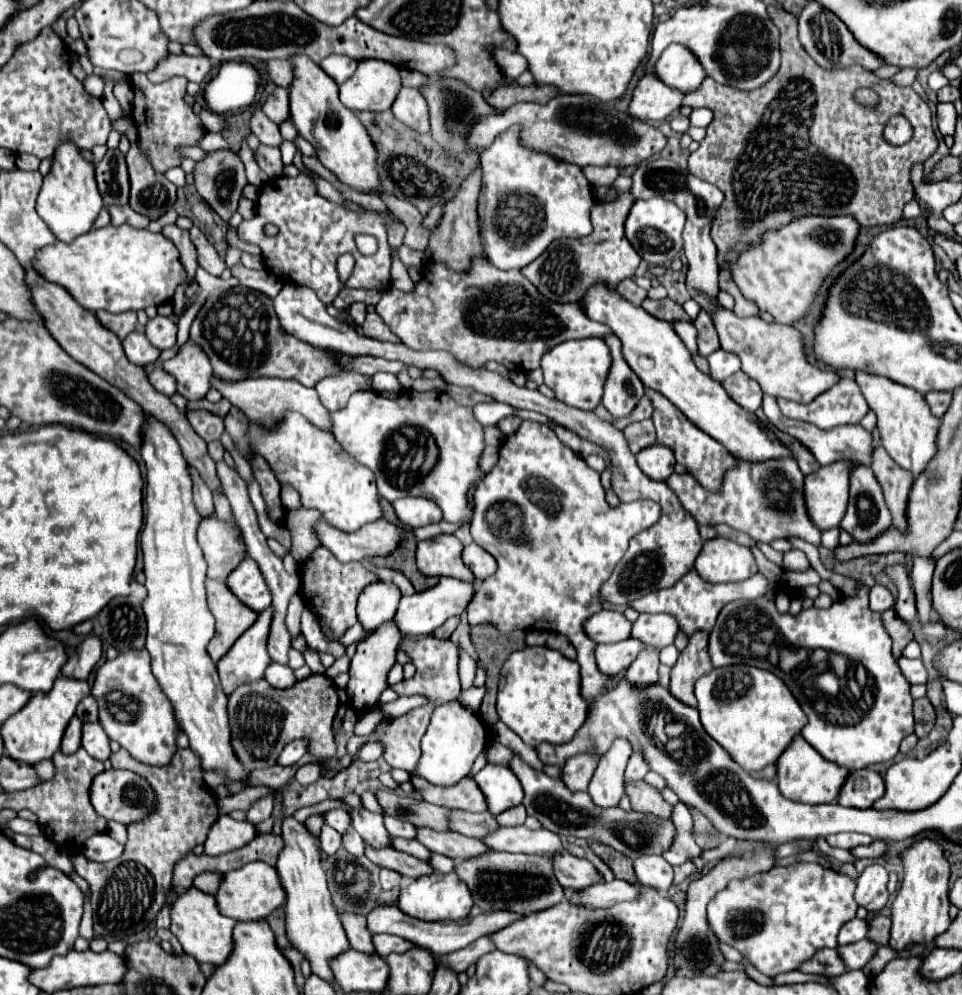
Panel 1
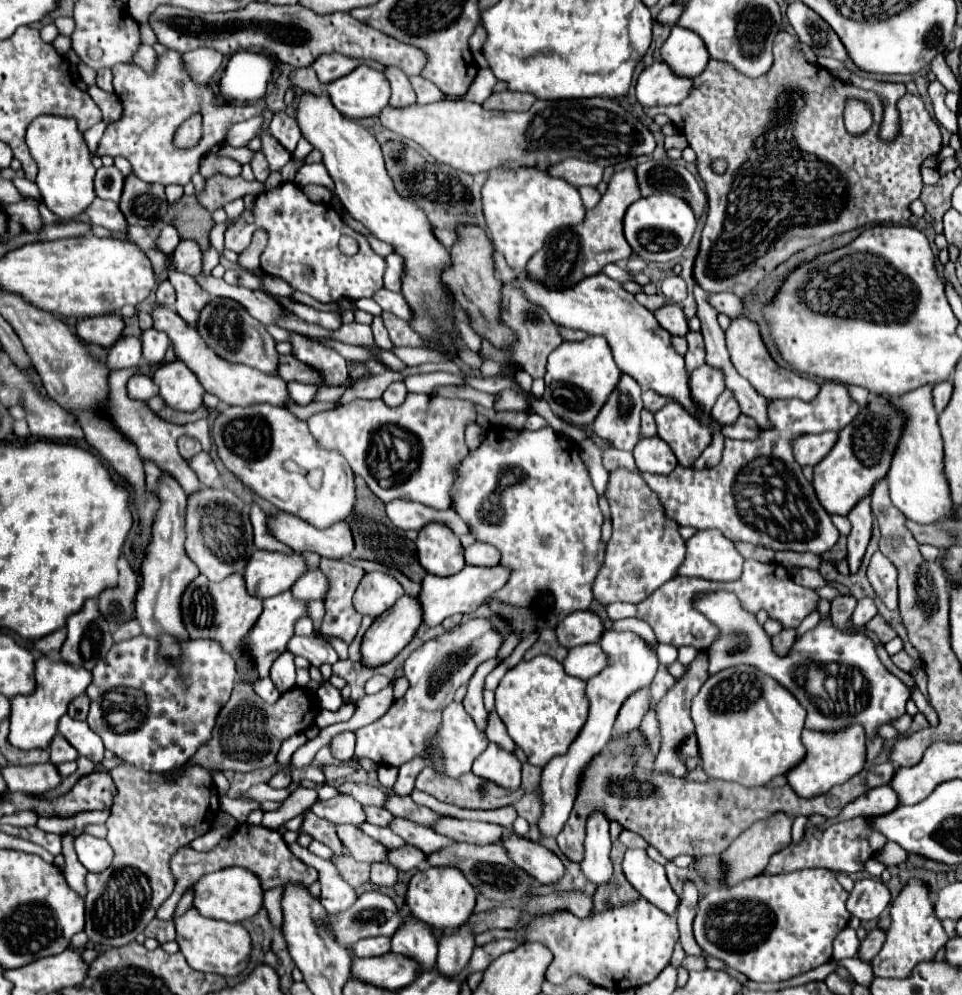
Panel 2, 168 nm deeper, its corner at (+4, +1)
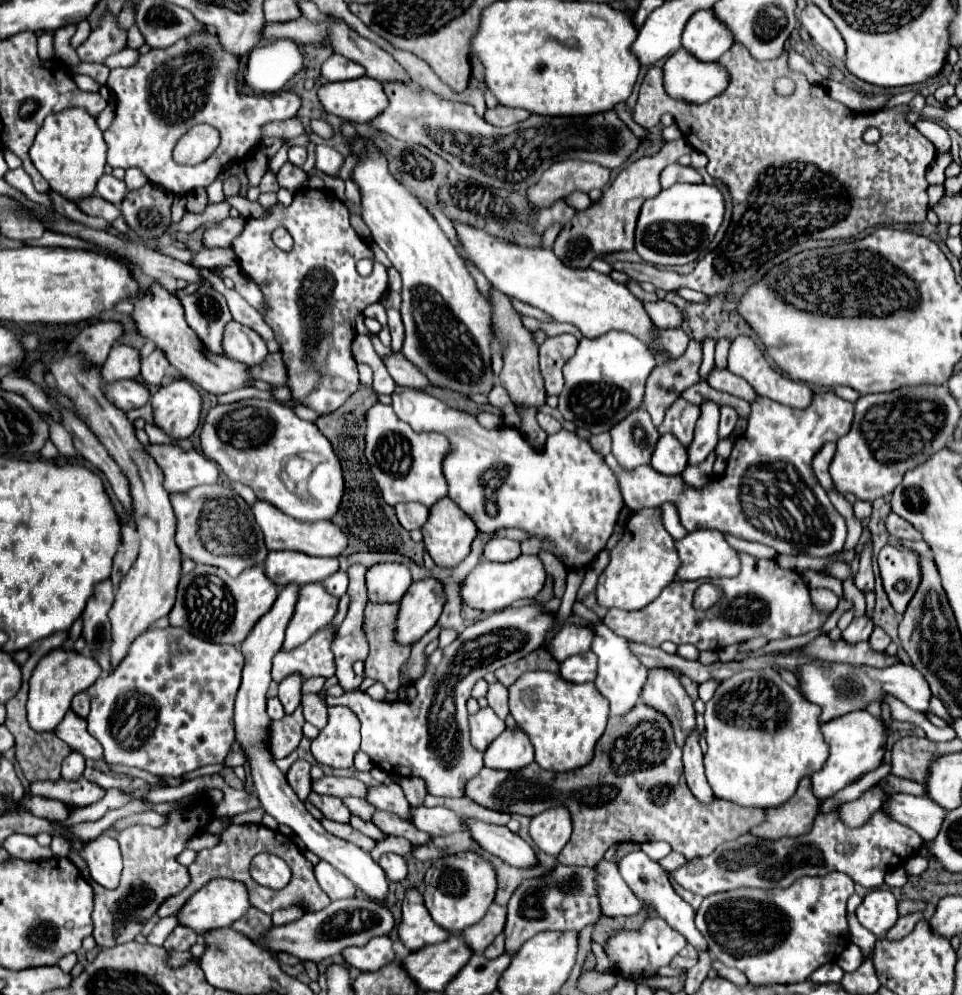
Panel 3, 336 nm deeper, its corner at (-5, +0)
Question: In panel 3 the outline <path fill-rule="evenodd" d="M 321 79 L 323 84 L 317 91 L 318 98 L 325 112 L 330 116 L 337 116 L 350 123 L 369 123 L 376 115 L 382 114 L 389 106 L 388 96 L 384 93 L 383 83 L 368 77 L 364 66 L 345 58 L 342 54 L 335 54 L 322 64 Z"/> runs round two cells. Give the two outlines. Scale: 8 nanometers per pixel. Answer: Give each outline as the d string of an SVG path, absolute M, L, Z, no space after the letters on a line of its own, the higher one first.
M335 54L322 64L321 79L325 83L332 83L343 80L352 80L366 75L364 66L345 58L342 54Z
M367 75L325 83L317 91L325 112L350 123L369 123L389 106L383 83Z

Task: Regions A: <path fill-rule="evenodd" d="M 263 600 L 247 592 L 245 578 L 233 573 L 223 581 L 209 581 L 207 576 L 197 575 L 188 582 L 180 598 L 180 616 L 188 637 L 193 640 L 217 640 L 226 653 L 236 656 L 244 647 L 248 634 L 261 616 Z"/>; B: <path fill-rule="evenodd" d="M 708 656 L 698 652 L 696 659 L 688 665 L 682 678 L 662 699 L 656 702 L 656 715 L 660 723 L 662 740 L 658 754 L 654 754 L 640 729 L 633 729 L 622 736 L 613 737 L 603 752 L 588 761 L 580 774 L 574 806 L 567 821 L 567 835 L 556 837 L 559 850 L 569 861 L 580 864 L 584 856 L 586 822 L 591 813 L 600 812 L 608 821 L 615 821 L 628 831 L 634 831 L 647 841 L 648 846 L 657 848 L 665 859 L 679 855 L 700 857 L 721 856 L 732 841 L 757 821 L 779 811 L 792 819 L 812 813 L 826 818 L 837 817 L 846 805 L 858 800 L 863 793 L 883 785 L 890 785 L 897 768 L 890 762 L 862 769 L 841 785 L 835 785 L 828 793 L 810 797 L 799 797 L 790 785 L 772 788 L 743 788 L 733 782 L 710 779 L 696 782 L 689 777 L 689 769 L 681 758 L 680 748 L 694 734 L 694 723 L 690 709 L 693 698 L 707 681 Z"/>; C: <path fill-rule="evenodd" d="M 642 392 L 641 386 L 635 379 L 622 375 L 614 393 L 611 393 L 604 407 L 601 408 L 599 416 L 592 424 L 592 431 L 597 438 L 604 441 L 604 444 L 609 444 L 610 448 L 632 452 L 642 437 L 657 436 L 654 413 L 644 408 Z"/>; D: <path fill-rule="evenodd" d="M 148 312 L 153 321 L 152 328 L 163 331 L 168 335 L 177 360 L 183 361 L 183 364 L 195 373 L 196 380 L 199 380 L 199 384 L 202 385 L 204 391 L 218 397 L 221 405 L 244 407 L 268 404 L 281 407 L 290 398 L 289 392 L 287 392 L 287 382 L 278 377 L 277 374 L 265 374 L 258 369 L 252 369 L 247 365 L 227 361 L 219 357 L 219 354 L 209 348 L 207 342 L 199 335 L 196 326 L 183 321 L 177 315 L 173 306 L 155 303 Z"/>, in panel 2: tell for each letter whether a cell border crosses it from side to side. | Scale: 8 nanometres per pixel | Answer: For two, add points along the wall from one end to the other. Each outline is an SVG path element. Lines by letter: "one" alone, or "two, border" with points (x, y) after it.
A: one
B: two, border (656, 754), (654, 764), (657, 769), (673, 773), (676, 776), (688, 777)
C: two, border (644, 408), (639, 413), (642, 436)
D: one

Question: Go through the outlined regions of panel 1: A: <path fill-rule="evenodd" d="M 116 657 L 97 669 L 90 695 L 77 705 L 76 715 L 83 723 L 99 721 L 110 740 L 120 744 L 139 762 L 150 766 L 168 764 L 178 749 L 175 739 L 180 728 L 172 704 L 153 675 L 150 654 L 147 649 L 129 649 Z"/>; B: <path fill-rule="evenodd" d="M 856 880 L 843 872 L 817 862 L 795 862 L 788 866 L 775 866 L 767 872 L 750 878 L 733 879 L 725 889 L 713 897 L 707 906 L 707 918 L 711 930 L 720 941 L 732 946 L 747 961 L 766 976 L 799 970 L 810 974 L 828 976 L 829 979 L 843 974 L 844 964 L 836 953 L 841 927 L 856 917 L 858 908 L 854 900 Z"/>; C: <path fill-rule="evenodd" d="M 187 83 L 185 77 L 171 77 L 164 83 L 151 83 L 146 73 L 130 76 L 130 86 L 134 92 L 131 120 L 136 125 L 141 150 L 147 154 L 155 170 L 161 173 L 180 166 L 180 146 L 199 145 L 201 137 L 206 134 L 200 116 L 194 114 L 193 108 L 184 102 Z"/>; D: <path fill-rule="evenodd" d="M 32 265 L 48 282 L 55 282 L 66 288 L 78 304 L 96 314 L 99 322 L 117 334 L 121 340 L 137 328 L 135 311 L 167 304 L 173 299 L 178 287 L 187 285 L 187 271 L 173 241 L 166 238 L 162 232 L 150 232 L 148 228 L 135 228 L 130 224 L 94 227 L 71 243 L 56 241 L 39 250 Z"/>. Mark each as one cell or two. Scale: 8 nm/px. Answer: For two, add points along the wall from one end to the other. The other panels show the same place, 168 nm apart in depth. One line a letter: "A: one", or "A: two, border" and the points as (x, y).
A: two, border (90, 695), (96, 701), (98, 720)
B: two, border (833, 949), (830, 947), (818, 949), (796, 969)
C: one
D: two, border (134, 311), (129, 309), (112, 313), (107, 309), (98, 309), (94, 313)

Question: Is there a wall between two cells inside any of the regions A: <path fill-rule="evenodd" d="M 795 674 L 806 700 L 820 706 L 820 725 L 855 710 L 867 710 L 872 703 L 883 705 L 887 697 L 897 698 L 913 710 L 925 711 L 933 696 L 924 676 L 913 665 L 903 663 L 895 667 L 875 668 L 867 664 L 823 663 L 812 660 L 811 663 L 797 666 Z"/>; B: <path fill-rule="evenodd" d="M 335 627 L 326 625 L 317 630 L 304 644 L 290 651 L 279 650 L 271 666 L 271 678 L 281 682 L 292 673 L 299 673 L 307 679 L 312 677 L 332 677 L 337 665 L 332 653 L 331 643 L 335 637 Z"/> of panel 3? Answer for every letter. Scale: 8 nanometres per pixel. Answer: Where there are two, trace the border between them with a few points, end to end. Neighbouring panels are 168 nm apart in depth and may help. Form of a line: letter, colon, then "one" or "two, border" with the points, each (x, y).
A: one
B: one

